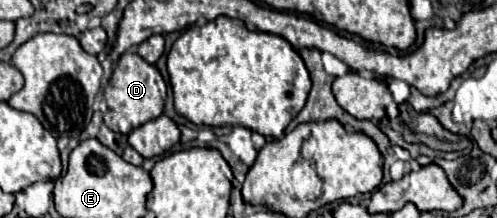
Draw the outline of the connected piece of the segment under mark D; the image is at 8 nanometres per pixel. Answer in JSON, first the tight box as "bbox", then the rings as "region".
{"bbox":[104,52,167,134],"region":[[[124,52],[114,66],[114,72],[112,72],[110,84],[104,90],[104,96],[108,102],[108,112],[104,114],[106,126],[114,132],[128,134],[134,128],[142,126],[148,120],[158,118],[163,113],[167,84],[156,66],[148,64],[144,58],[140,58],[134,52]]]}

